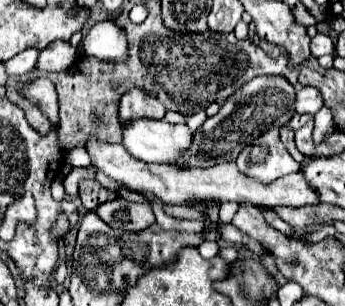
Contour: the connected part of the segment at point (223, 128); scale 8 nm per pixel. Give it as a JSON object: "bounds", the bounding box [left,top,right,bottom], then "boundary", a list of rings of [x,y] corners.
{"bounds":[183,75,295,167],"boundary":[[[261,75],[253,81],[247,81],[233,97],[229,97],[217,115],[209,117],[199,131],[195,131],[193,145],[183,159],[183,165],[189,167],[213,167],[223,161],[235,161],[241,149],[257,139],[261,133],[269,129],[279,129],[291,121],[295,101],[295,87],[285,81],[285,77]]]}

